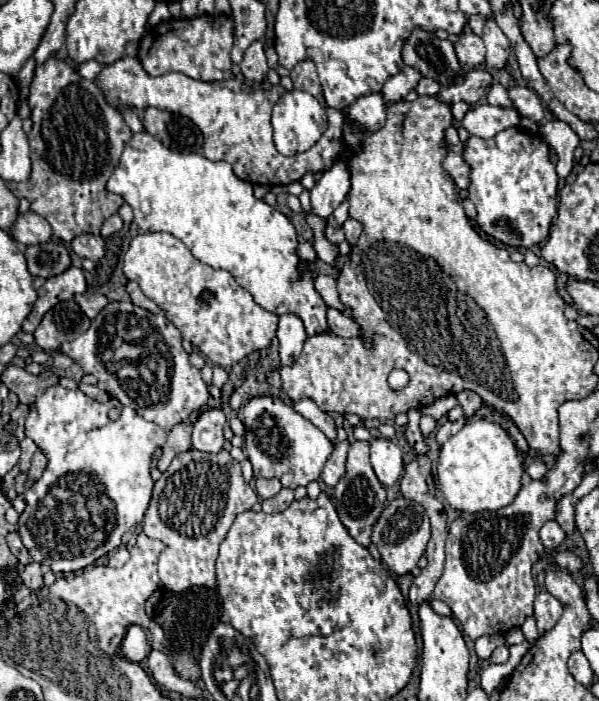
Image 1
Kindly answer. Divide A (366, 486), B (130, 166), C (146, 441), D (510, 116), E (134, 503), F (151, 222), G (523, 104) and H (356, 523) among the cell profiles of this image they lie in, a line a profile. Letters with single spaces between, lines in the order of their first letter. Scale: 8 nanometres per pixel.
A H
B F
C E
D
G

